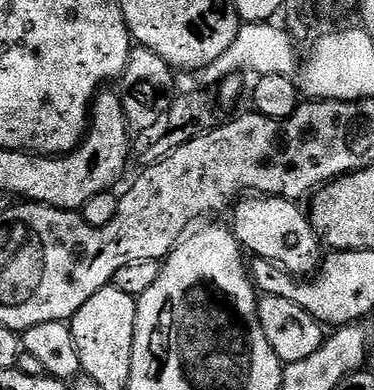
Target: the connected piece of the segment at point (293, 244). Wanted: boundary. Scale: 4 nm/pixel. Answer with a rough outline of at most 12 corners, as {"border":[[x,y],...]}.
{"border":[[247,195],[232,231],[251,257],[306,278],[320,241],[295,201]]}

